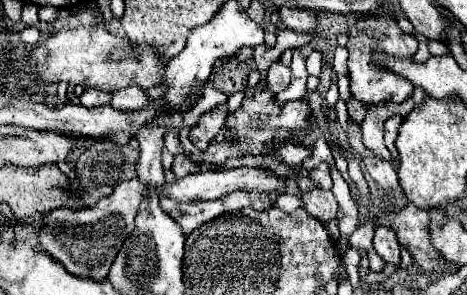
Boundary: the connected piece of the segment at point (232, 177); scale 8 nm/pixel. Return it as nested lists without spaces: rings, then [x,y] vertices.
[[[235,168],[235,170],[205,170],[205,172],[195,172],[187,174],[183,178],[177,178],[175,182],[165,182],[157,186],[159,196],[167,196],[175,202],[195,202],[195,200],[217,200],[229,192],[235,190],[249,190],[249,192],[277,192],[285,188],[285,180],[265,172],[261,168]]]

